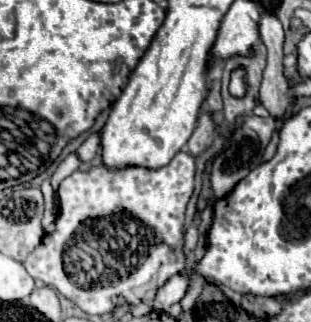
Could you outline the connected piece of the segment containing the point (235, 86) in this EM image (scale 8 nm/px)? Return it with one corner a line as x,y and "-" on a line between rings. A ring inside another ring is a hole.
236,70
232,72
232,80
230,80
230,92
234,96
242,96
246,92
246,86
244,86
244,80
242,80
242,70

